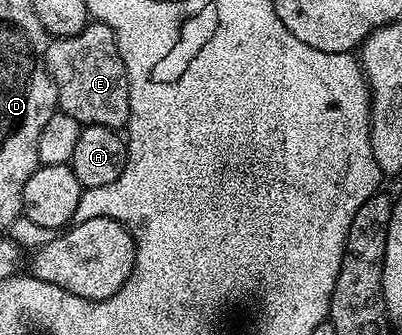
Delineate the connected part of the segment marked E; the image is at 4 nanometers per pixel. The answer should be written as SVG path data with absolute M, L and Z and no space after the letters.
M87 23L74 36L51 39L46 46L46 69L56 86L58 107L83 126L99 124L122 130L130 119L130 83L120 58L116 34L107 24Z

